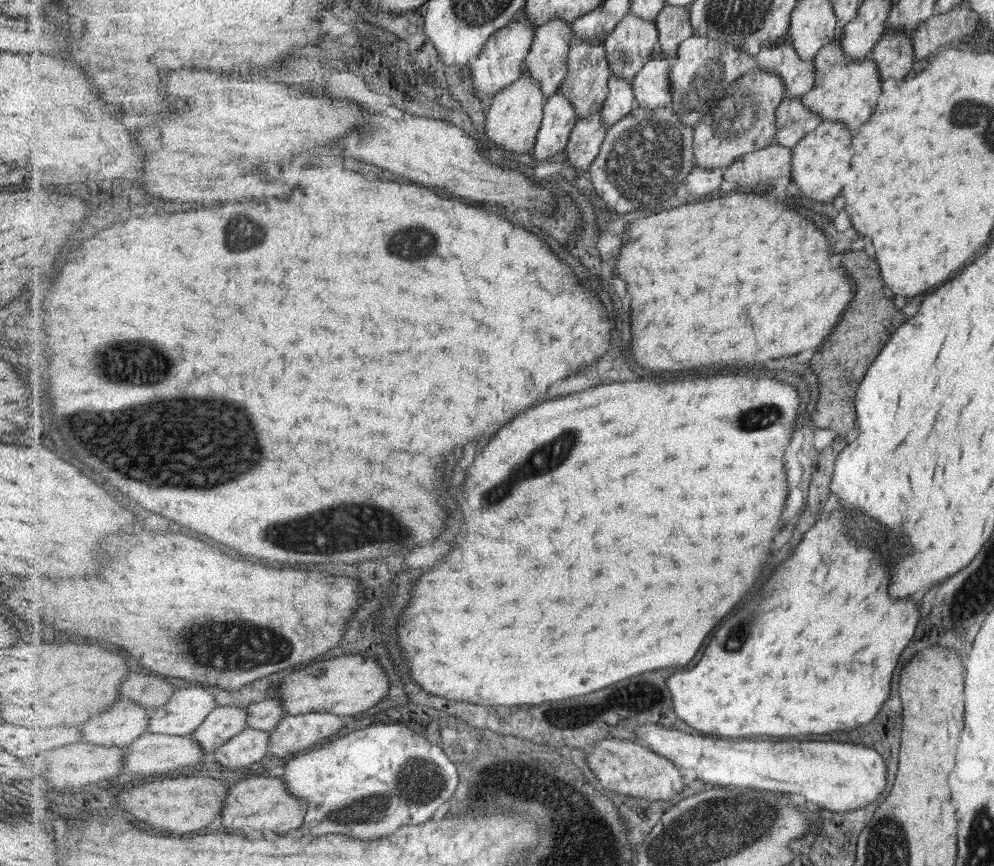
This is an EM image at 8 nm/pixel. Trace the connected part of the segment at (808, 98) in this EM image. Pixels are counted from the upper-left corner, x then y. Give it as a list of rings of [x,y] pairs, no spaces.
[[[837,37],[831,44],[825,45],[819,54],[814,59],[817,68],[815,86],[803,95],[803,104],[805,108],[813,110],[815,114],[823,116],[824,120],[833,120],[834,122],[845,122],[851,131],[855,132],[860,129],[865,123],[871,119],[871,114],[875,112],[875,100],[879,96],[879,72],[875,66],[875,60],[870,56],[863,60],[853,60],[845,54],[843,46],[841,46],[841,39]]]

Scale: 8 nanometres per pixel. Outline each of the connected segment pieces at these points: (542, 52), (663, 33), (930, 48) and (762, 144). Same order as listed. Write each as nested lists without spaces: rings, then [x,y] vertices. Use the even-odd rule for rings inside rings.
[[[555,18],[535,31],[535,39],[525,62],[525,73],[539,81],[547,100],[555,95],[569,72],[569,51],[573,26]]]
[[[667,4],[655,21],[659,28],[659,43],[662,53],[666,58],[675,60],[681,43],[694,35],[689,8]]]
[[[966,5],[957,6],[943,16],[932,16],[920,22],[911,33],[913,58],[930,58],[936,51],[954,45],[977,24],[977,16]]]
[[[757,66],[753,72],[739,78],[739,84],[733,84],[731,90],[717,102],[717,106],[703,118],[703,122],[695,126],[695,149],[697,166],[701,168],[728,168],[743,155],[751,155],[770,147],[777,140],[777,109],[785,98],[785,80],[775,72],[766,72]]]

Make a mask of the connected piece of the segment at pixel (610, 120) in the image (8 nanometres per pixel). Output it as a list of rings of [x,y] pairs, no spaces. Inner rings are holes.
[[[611,75],[609,88],[609,95],[607,95],[600,112],[603,116],[603,122],[612,127],[614,124],[621,122],[638,106],[638,103],[635,92],[633,92],[633,82]]]

